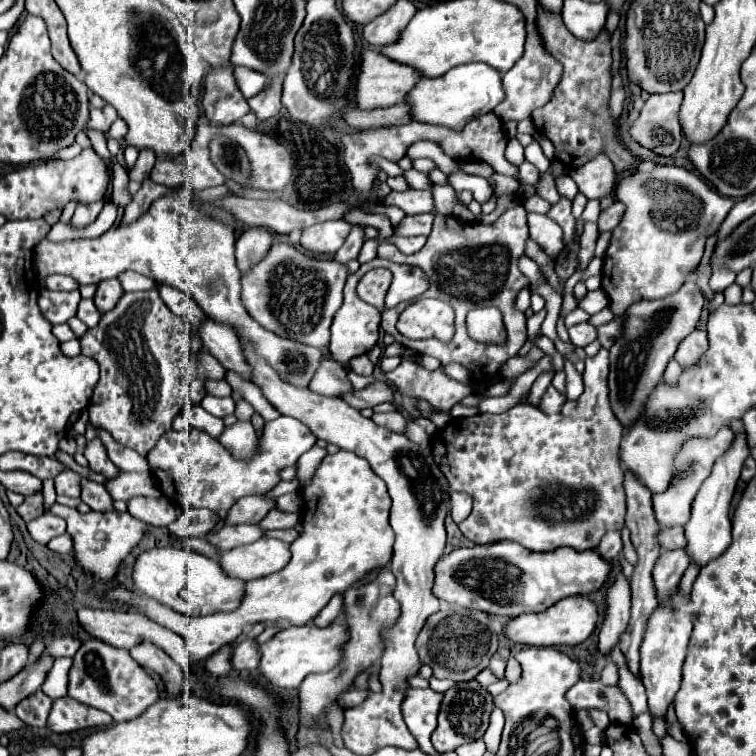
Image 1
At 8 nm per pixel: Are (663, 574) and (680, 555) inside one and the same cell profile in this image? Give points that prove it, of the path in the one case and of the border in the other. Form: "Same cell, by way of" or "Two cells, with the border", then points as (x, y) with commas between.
Same cell, by way of (671, 562)

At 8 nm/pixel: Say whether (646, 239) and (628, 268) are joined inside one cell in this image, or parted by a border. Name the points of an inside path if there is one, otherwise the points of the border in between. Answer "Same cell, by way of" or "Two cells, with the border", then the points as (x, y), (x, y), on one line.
Same cell, by way of (641, 254)

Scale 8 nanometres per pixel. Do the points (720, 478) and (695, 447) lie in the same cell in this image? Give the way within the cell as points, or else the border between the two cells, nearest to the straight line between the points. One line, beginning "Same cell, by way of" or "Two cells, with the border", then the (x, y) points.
Two cells, with the border (683, 527), (688, 523), (689, 517), (691, 517), (694, 498), (700, 491), (704, 480), (711, 474), (714, 462), (732, 445), (734, 432)

